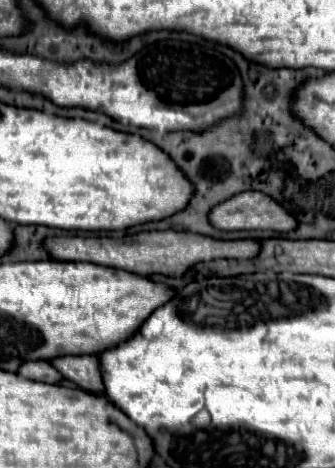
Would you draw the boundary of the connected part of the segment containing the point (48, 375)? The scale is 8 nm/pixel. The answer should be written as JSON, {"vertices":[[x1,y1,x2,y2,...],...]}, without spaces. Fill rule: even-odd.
{"vertices":[[37,360,37,362,29,362,29,364,21,364,17,374,21,378,35,380,35,382,45,382,45,384,55,384,55,382,59,382,63,378,47,360]]}

